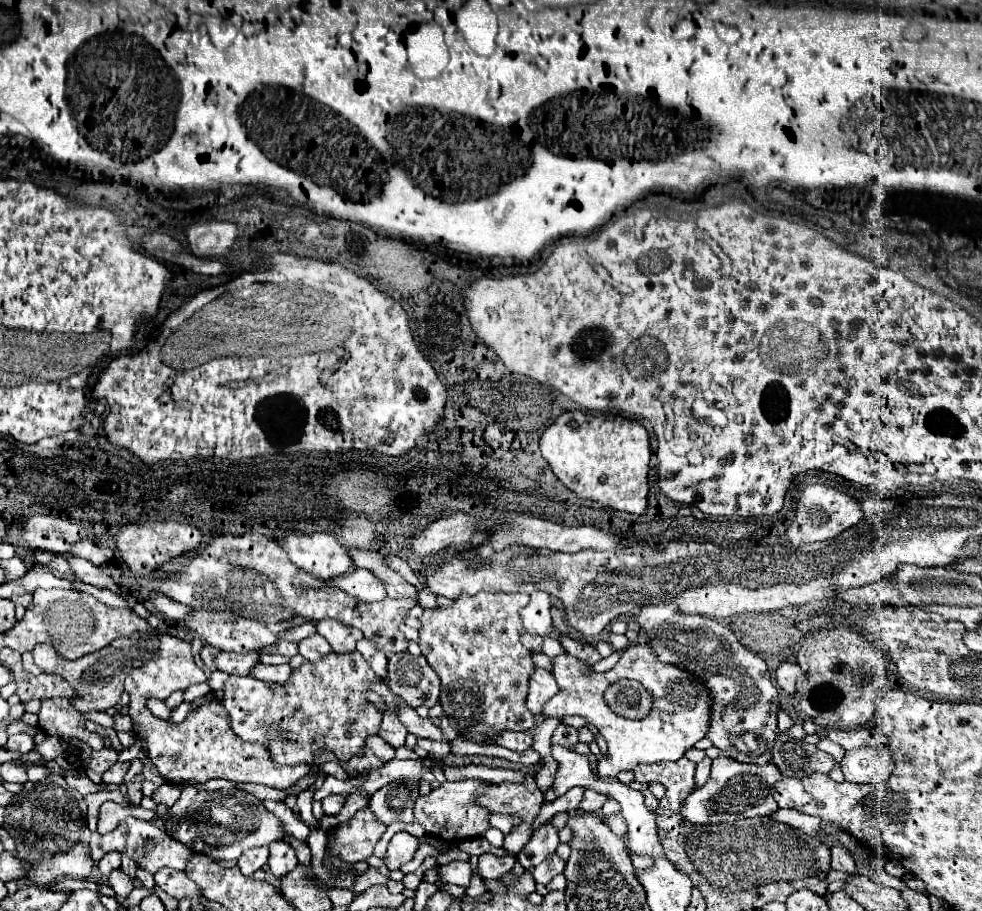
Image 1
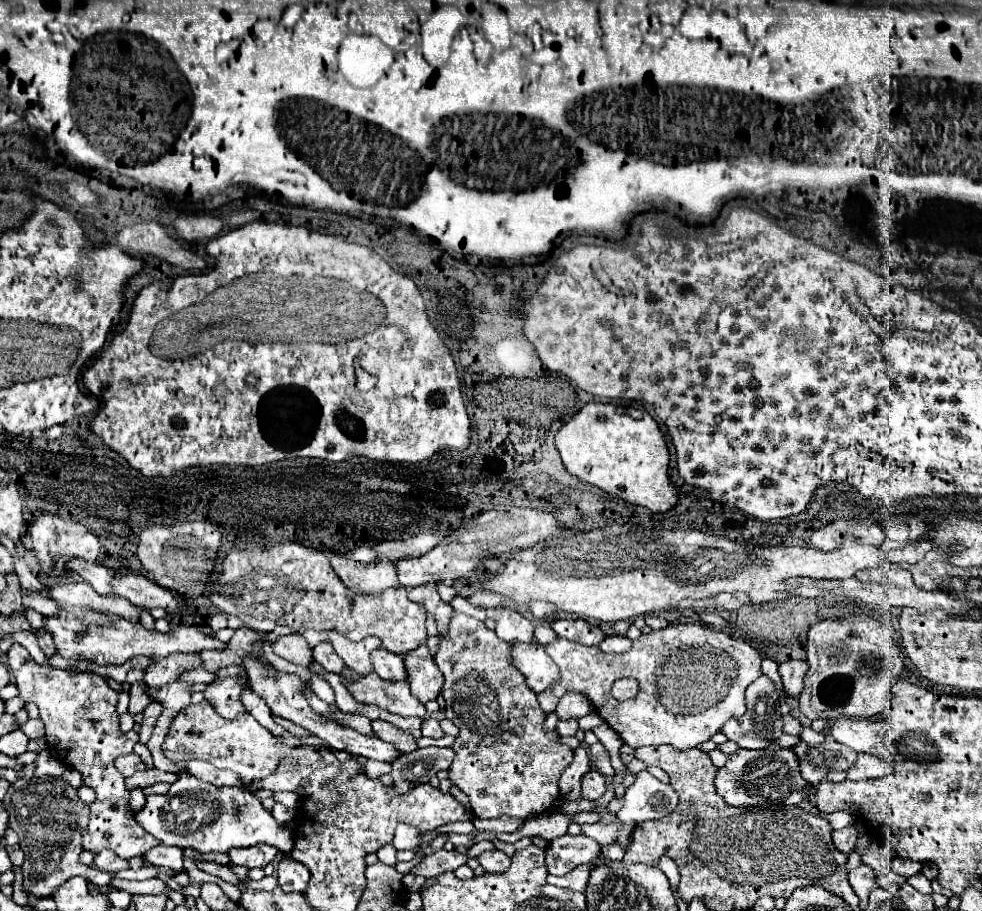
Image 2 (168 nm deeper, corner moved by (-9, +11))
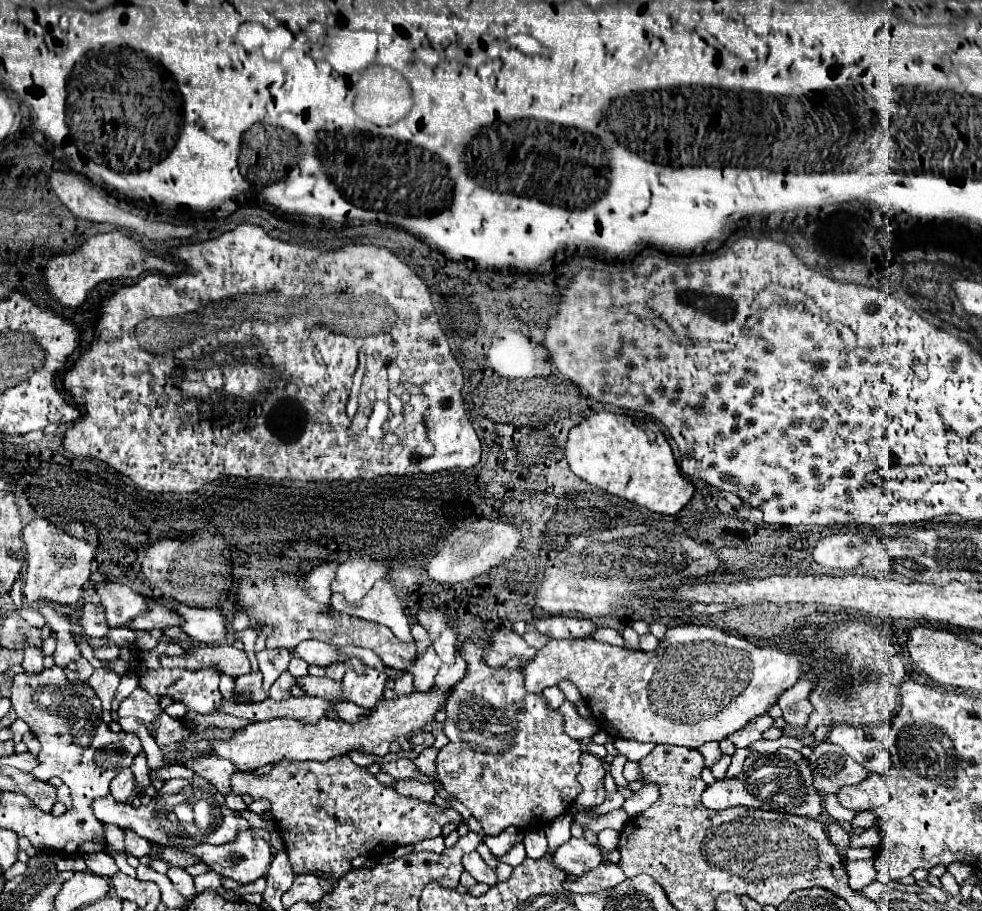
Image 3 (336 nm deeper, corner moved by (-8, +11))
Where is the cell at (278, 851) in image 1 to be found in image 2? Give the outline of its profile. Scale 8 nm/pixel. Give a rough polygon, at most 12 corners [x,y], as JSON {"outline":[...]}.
{"outline":[[290,853],[278,861],[278,881],[284,891],[304,891],[310,873]]}

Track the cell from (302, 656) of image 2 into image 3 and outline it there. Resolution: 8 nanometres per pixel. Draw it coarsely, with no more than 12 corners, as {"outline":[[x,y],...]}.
{"outline":[[303,641],[295,657],[309,665],[329,667],[349,663],[363,675],[365,663],[353,655],[341,655],[333,645]]}

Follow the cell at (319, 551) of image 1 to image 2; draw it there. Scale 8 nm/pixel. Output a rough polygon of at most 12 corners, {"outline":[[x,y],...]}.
{"outline":[[326,551],[338,577],[364,593],[398,587],[394,563]]}

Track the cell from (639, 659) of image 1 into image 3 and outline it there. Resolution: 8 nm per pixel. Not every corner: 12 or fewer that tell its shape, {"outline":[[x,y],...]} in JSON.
{"outline":[[717,627],[651,653],[551,639],[569,679],[615,739],[697,749],[769,713],[815,651]]}

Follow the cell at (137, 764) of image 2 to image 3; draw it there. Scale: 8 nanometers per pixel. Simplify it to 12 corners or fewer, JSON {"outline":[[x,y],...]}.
{"outline":[[123,769],[111,781],[111,795],[125,803],[133,797],[135,777]]}

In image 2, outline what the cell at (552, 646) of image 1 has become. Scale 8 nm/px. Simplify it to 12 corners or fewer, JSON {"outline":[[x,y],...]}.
{"outline":[[536,625],[534,637],[540,645],[548,645],[558,635],[550,625]]}

